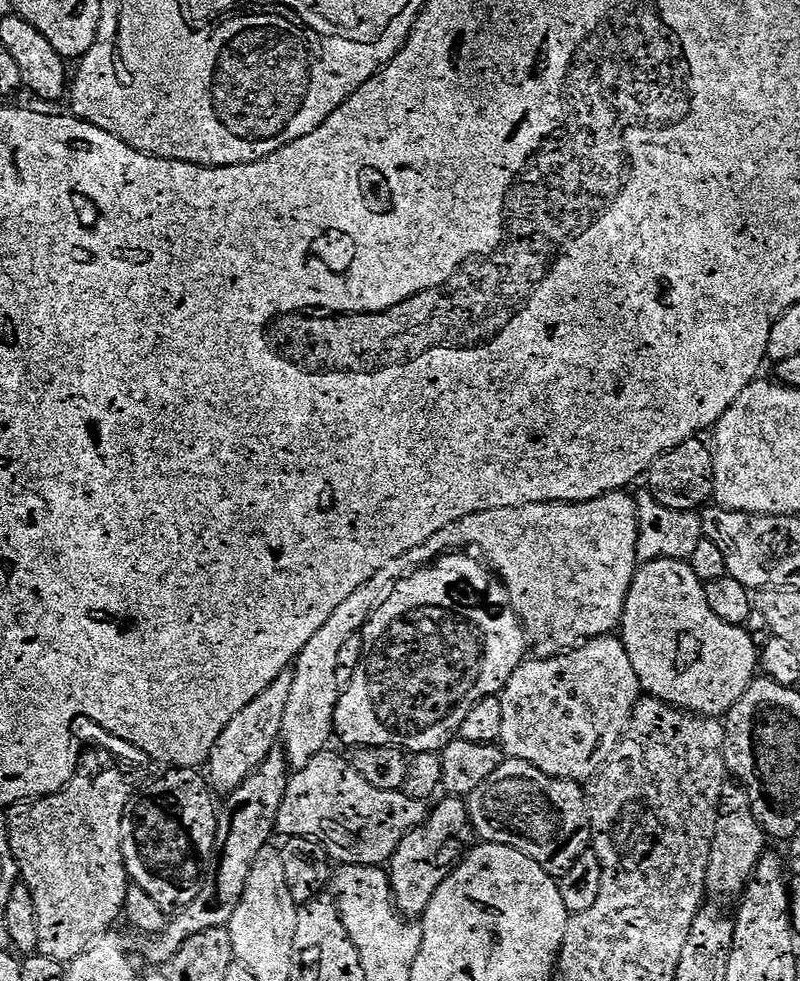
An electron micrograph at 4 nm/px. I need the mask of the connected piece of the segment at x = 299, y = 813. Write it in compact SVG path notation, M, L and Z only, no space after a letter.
M325 750L319 756L312 757L307 764L299 769L300 772L291 777L288 782L284 800L277 812L275 831L281 837L307 836L341 848L350 857L351 863L363 865L384 866L389 863L395 848L408 832L413 831L424 823L426 807L417 797L408 797L405 792L397 790L382 790L362 778L360 772L352 767L347 759L335 756L332 750Z

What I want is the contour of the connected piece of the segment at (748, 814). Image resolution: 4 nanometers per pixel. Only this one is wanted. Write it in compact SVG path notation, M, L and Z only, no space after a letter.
M748 806L723 809L712 834L712 846L706 855L706 892L716 900L739 897L751 877L757 861L766 851L766 835Z

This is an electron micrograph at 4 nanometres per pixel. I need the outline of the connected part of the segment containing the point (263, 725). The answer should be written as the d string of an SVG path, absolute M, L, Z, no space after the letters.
M261 696L243 708L230 722L220 731L220 737L214 742L206 761L206 780L217 793L229 794L252 773L258 765L263 763L270 751L273 749L272 738L279 735L279 721L272 718L270 720L270 710L272 702Z

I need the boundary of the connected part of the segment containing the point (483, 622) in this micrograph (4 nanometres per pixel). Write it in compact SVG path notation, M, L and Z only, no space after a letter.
M491 575L476 576L476 580L468 580L468 576L460 576L460 580L448 580L448 584L444 584L444 600L436 600L436 604L420 604L420 608L408 608L408 612L396 612L396 616L392 616L392 620L388 620L388 624L376 624L376 619L370 615L362 629L364 642L360 646L361 654L358 659L363 664L368 664L368 656L372 656L372 664L376 664L376 668L372 668L372 672L368 672L368 668L364 668L364 676L372 676L372 684L345 683L343 685L342 691L337 695L336 709L332 715L332 727L335 735L341 736L346 743L352 744L351 746L395 748L408 754L436 752L440 747L442 749L445 747L446 741L453 735L454 730L459 729L462 718L466 718L466 714L474 704L503 692L510 674L514 674L516 667L523 664L526 659L526 653L524 653L526 629L515 612L511 610L503 612L494 601L488 600L488 591L491 590L492 583L494 584L494 580Z

